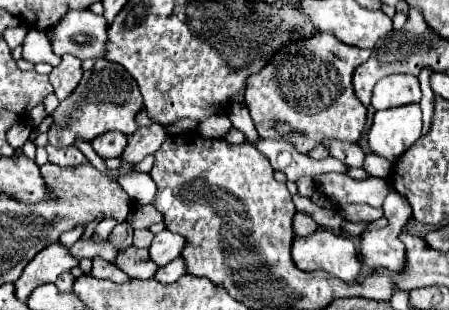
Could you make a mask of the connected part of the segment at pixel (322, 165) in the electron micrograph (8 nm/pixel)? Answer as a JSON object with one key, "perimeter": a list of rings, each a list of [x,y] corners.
{"perimeter":[[[259,138],[255,148],[269,158],[271,166],[275,170],[285,172],[289,180],[297,180],[301,176],[319,176],[327,172],[345,172],[345,164],[339,164],[335,158],[323,158],[323,160],[311,160],[309,156],[301,154],[291,142],[285,140],[265,140]]]}

